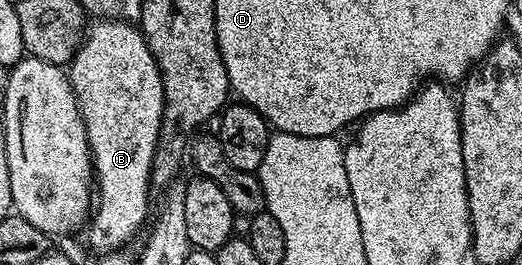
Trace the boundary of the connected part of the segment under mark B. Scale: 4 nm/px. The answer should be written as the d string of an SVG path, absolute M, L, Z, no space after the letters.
M95 18L85 28L84 38L78 46L78 50L74 52L74 58L68 64L68 74L70 84L74 90L74 96L78 98L78 108L82 114L84 121L84 129L88 137L88 145L90 146L90 154L92 156L92 175L96 180L96 206L93 208L92 214L88 219L88 226L85 228L86 239L94 247L102 247L98 249L122 249L127 246L126 243L142 226L145 228L148 223L146 214L150 211L150 194L152 188L150 186L150 170L152 169L152 157L156 153L156 141L160 133L160 125L162 124L162 110L164 109L164 89L162 88L162 74L158 68L158 62L152 57L152 53L146 44L146 38L142 35L141 30L133 22L122 22L118 19Z

